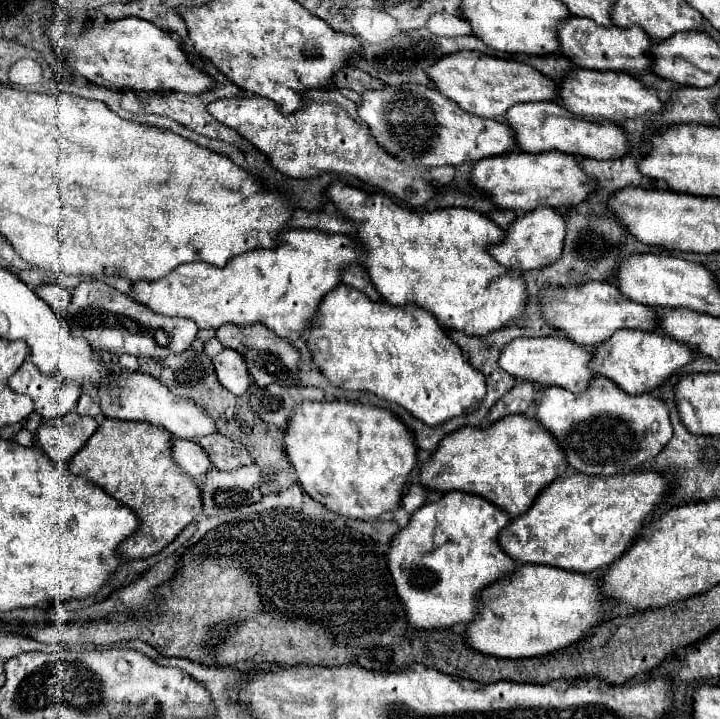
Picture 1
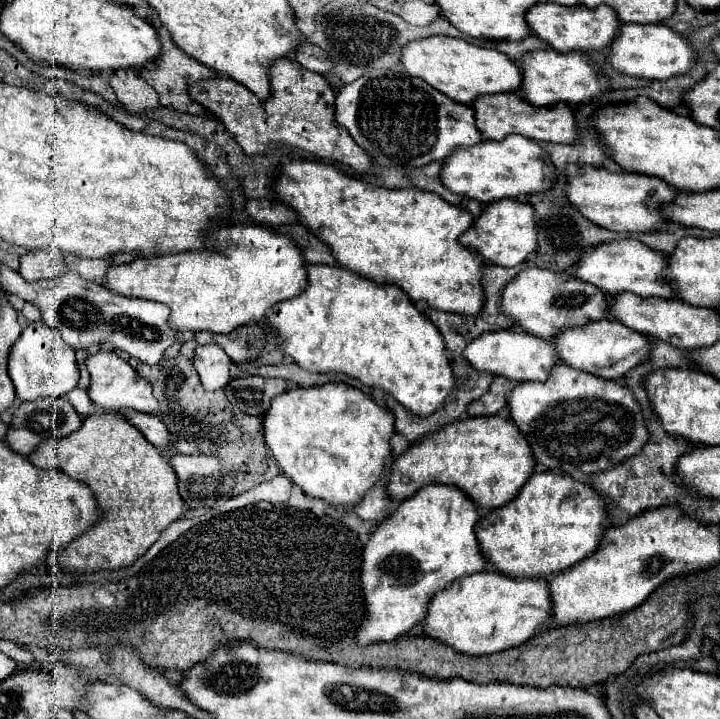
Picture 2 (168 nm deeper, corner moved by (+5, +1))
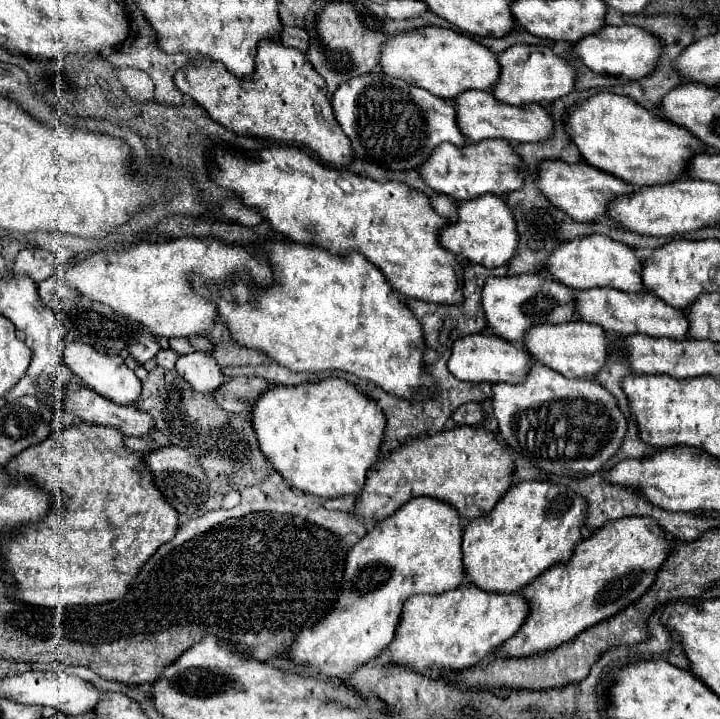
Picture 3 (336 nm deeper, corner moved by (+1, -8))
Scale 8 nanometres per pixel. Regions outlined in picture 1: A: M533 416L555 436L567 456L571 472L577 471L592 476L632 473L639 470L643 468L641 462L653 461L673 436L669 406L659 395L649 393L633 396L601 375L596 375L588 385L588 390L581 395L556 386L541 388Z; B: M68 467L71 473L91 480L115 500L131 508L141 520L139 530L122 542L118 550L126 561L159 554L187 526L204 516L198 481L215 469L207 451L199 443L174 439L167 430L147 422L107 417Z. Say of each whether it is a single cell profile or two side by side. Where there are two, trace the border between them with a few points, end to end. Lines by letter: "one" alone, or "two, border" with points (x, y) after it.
A: one
B: two, border (174, 439), (171, 445), (171, 454), (175, 463), (197, 481)

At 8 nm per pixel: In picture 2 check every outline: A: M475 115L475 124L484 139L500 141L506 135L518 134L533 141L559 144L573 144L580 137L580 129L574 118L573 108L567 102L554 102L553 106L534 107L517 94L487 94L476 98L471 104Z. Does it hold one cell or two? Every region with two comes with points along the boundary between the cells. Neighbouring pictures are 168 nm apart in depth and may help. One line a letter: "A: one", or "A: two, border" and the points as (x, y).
A: one

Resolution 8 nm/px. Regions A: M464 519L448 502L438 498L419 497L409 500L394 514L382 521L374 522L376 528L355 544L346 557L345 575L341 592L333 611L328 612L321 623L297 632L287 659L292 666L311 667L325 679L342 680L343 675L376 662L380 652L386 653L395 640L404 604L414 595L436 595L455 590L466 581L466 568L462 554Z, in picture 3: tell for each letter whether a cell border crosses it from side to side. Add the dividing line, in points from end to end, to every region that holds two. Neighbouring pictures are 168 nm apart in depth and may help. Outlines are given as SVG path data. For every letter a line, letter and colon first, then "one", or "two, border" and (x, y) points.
A: one

